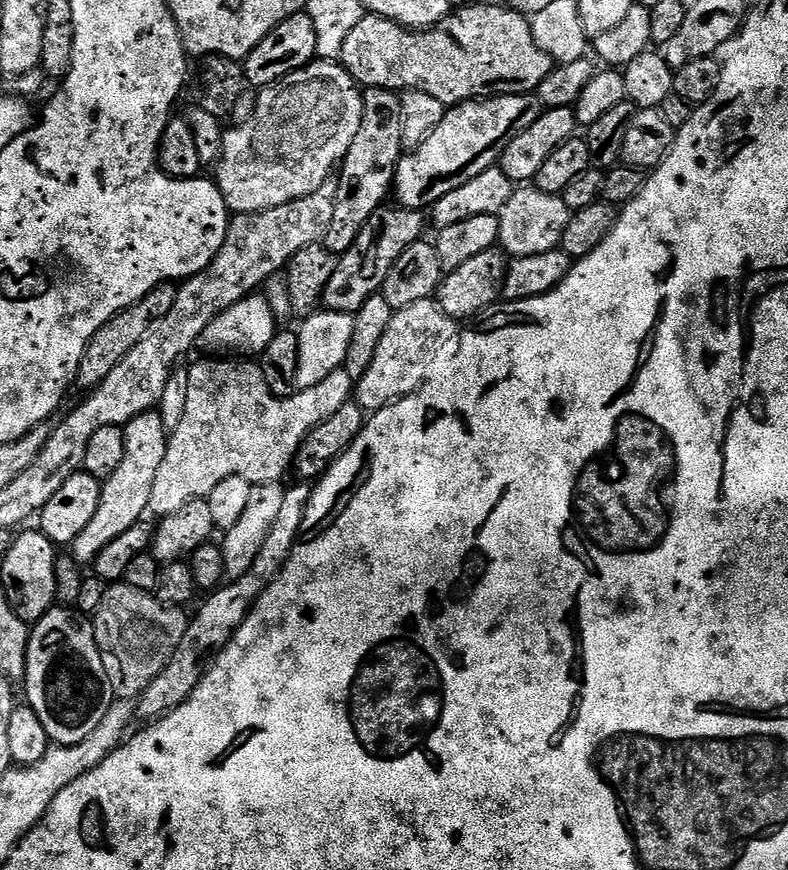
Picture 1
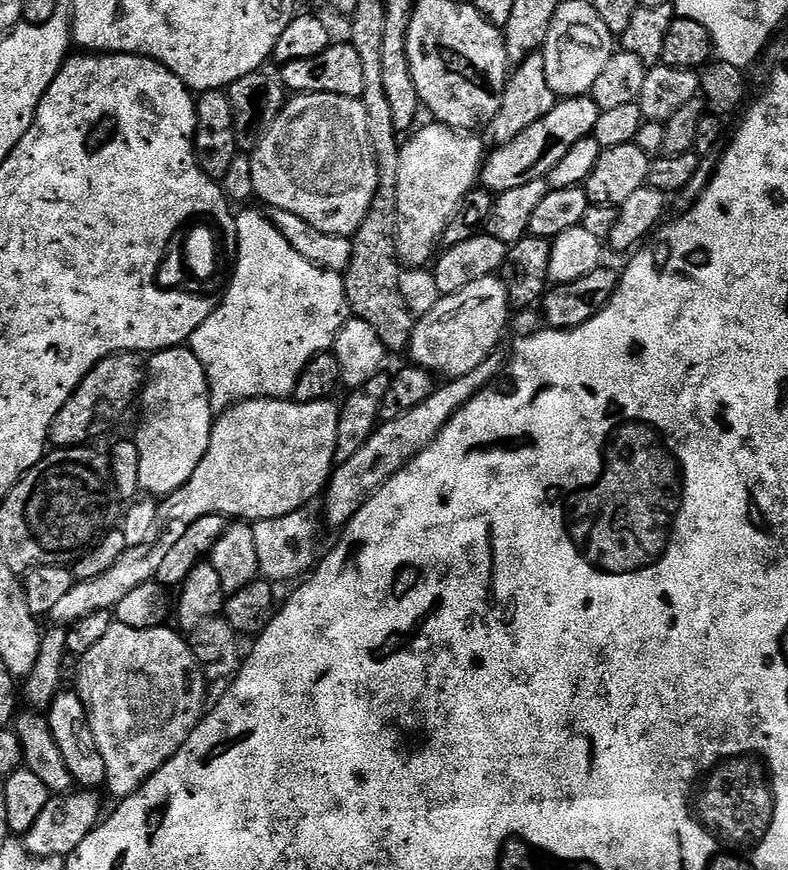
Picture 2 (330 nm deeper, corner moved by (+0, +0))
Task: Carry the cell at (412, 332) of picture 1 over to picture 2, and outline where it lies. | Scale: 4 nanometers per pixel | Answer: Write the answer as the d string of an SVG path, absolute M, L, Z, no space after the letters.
M499 275L478 278L478 282L470 282L458 294L441 296L430 314L413 323L407 355L412 356L415 367L425 368L437 378L445 381L462 378L470 370L478 370L497 351L507 324L509 327L510 305L503 279Z

